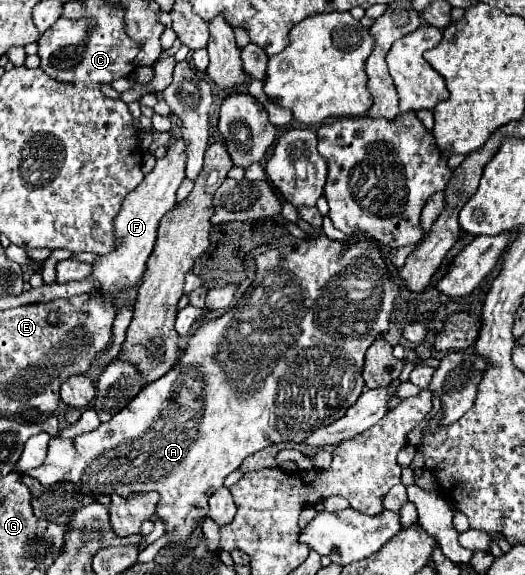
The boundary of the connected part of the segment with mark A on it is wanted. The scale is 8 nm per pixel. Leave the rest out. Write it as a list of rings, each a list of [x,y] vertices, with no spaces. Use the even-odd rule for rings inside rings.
[[[321,229],[319,235],[307,235],[301,239],[295,239],[289,245],[277,247],[273,251],[265,251],[261,255],[255,257],[255,281],[249,285],[249,289],[245,291],[245,299],[235,305],[231,311],[227,311],[225,315],[211,319],[207,323],[203,323],[189,339],[187,349],[181,353],[181,357],[177,359],[175,367],[171,367],[171,371],[167,371],[161,379],[149,383],[147,387],[143,387],[143,391],[123,409],[119,411],[111,421],[101,423],[95,431],[91,433],[83,433],[77,435],[73,439],[61,439],[61,437],[53,437],[49,441],[49,455],[47,461],[37,467],[31,469],[29,475],[35,477],[37,481],[41,481],[43,485],[53,485],[53,483],[61,483],[61,481],[71,481],[75,483],[83,493],[87,495],[103,495],[103,489],[113,489],[113,493],[127,497],[129,493],[145,493],[145,491],[159,491],[161,501],[157,505],[157,515],[167,523],[167,533],[171,533],[171,543],[183,543],[191,529],[196,527],[197,521],[208,512],[208,500],[215,489],[219,489],[223,485],[223,479],[239,469],[241,461],[245,457],[249,457],[255,451],[261,451],[263,447],[271,445],[271,443],[281,443],[281,441],[303,441],[311,431],[325,427],[337,419],[341,419],[347,411],[347,407],[351,407],[357,397],[363,391],[363,357],[367,347],[389,327],[389,317],[393,313],[393,303],[401,291],[401,285],[397,285],[387,269],[387,263],[379,251],[379,243],[375,243],[375,239],[367,239],[367,235],[353,235],[353,241],[331,241]]]

